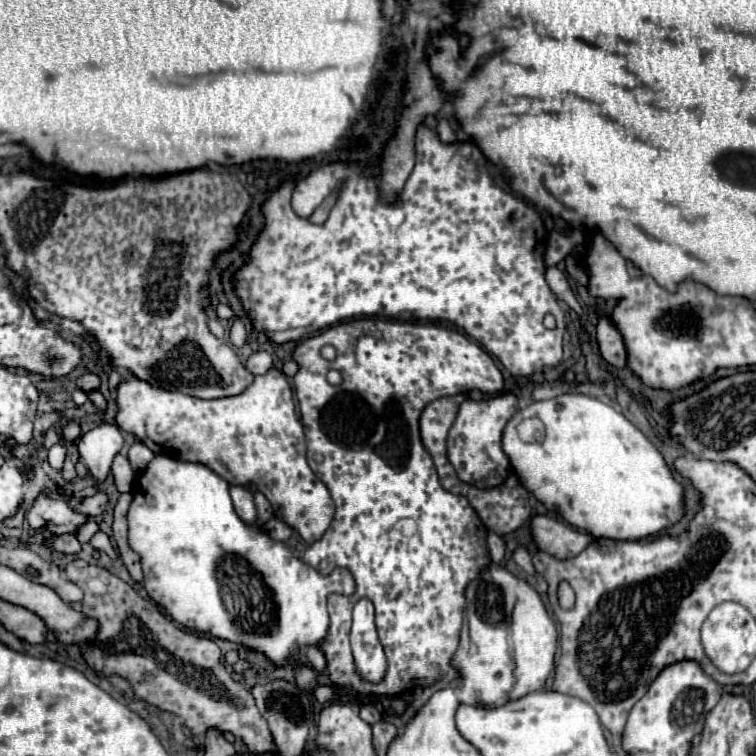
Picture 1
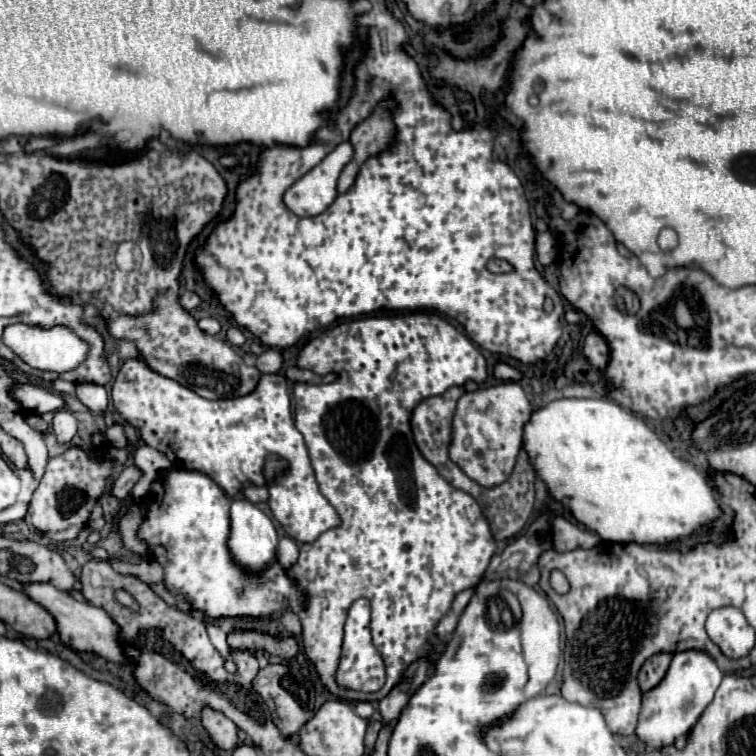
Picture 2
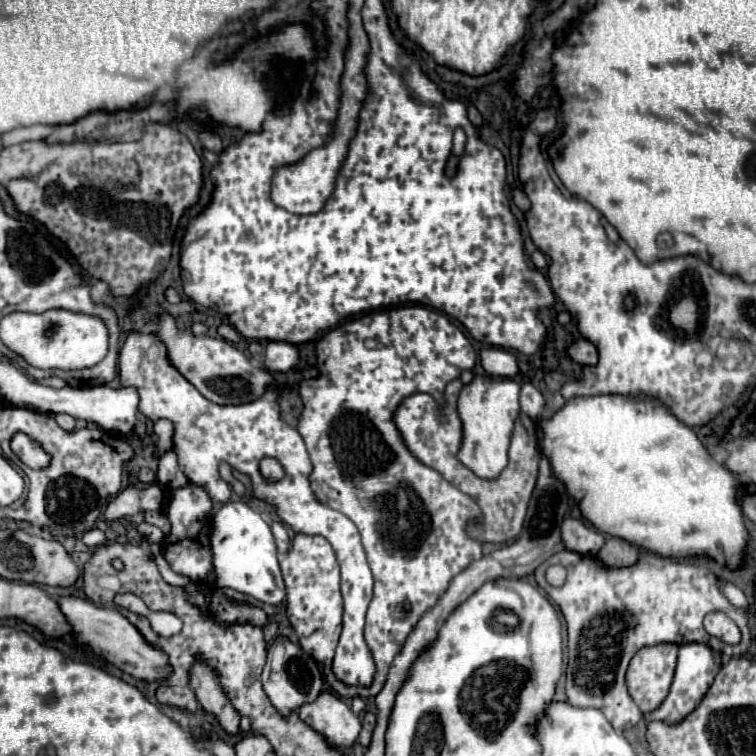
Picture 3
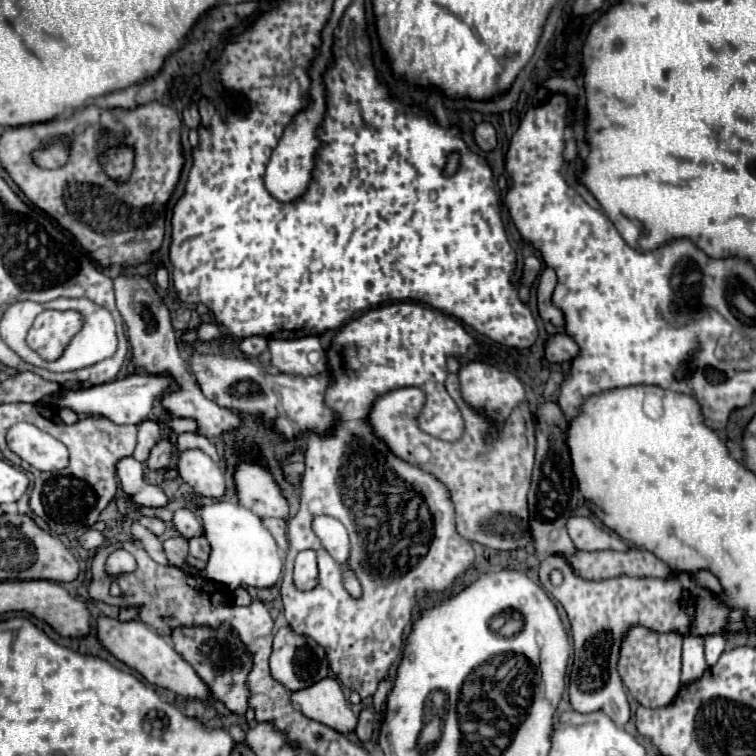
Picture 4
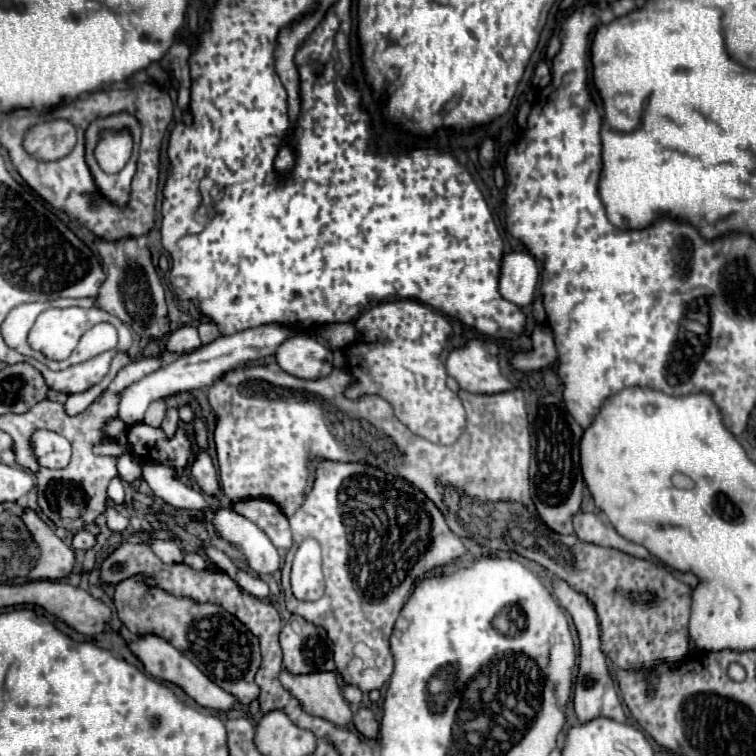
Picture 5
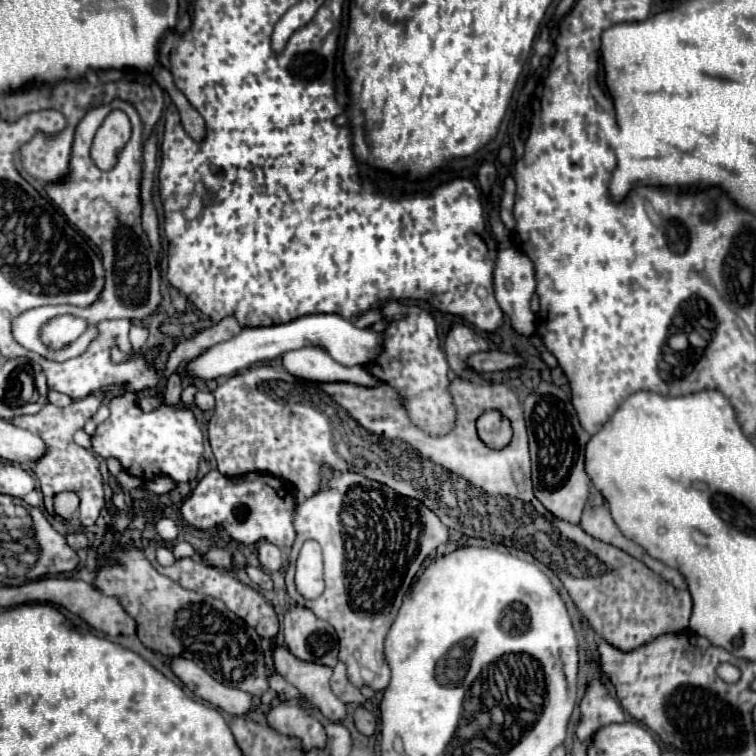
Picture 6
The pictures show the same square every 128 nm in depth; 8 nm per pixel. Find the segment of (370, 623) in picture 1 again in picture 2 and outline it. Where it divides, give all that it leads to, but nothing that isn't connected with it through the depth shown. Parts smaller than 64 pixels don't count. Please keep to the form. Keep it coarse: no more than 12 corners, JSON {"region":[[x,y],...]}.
{"region":[[352,602],[336,682],[378,692],[384,662],[370,636],[370,602]]}

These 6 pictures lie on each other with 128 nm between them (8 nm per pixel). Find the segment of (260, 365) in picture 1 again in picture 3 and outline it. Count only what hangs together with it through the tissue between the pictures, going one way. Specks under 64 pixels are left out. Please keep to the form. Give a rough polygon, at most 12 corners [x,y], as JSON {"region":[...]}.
{"region":[[268,342],[264,364],[290,372],[300,364],[300,348]]}

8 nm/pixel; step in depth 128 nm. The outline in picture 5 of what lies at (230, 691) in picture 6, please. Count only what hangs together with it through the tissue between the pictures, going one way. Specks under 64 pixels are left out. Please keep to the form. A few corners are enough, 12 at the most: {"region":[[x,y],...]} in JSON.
{"region":[[130,642],[154,678],[178,684],[210,710],[236,704],[170,642]]}

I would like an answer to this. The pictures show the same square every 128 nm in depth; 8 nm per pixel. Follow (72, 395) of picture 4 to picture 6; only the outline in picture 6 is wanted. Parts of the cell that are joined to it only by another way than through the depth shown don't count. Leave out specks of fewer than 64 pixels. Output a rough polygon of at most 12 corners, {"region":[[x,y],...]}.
{"region":[[302,316],[244,328],[184,368],[204,380],[234,376],[302,346],[366,364],[382,334],[344,316]]}

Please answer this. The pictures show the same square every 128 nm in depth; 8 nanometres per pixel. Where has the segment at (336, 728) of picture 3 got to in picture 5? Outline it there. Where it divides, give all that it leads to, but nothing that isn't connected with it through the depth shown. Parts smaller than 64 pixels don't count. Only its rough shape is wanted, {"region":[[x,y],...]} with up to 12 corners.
{"region":[[336,672],[296,676],[280,682],[306,712],[336,726],[352,720]]}

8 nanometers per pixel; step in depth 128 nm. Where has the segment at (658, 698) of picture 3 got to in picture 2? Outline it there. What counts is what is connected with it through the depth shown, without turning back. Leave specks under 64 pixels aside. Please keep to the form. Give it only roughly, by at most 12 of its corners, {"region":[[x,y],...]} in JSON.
{"region":[[660,652],[640,666],[640,690],[656,688],[670,662],[670,652]]}

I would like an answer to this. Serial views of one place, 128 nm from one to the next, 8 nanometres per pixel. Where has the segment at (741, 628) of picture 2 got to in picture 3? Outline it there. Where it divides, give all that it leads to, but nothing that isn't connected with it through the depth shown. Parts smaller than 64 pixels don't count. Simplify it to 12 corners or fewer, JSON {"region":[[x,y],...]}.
{"region":[[722,612],[704,618],[704,628],[728,644],[740,642],[738,626]]}

